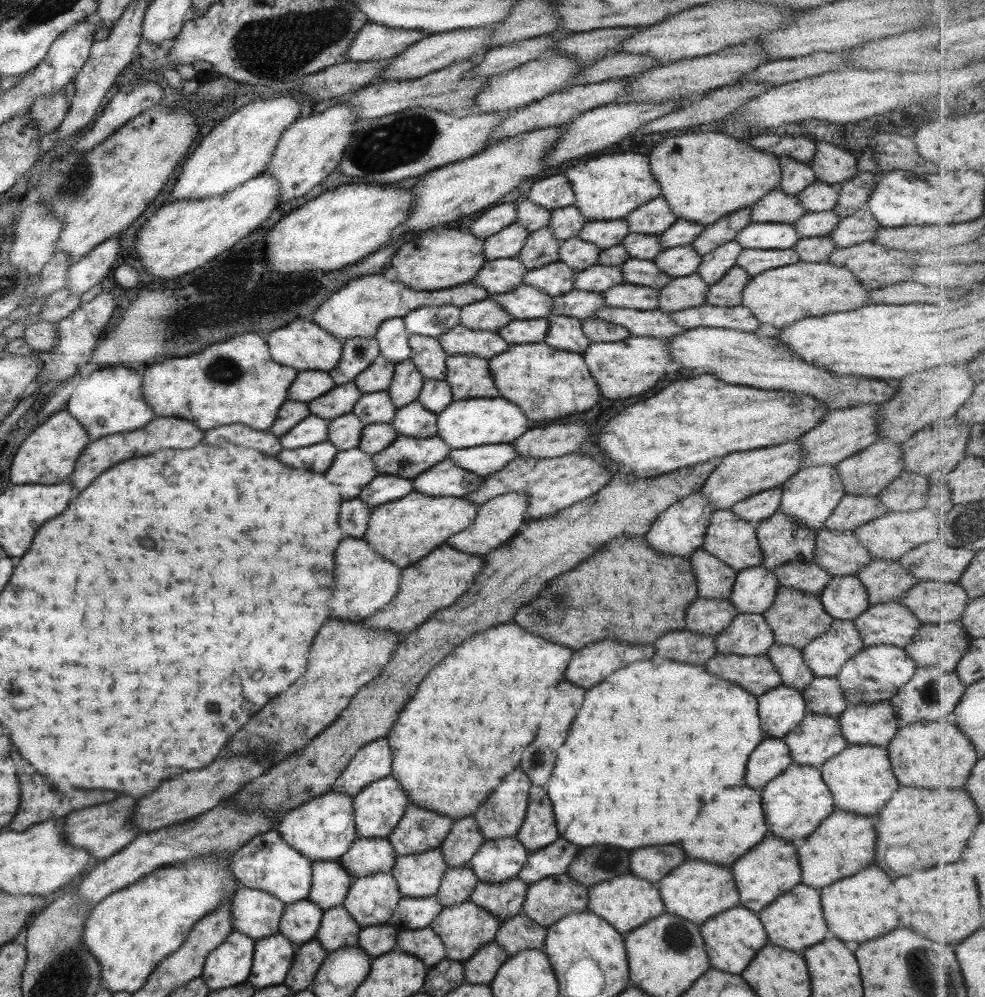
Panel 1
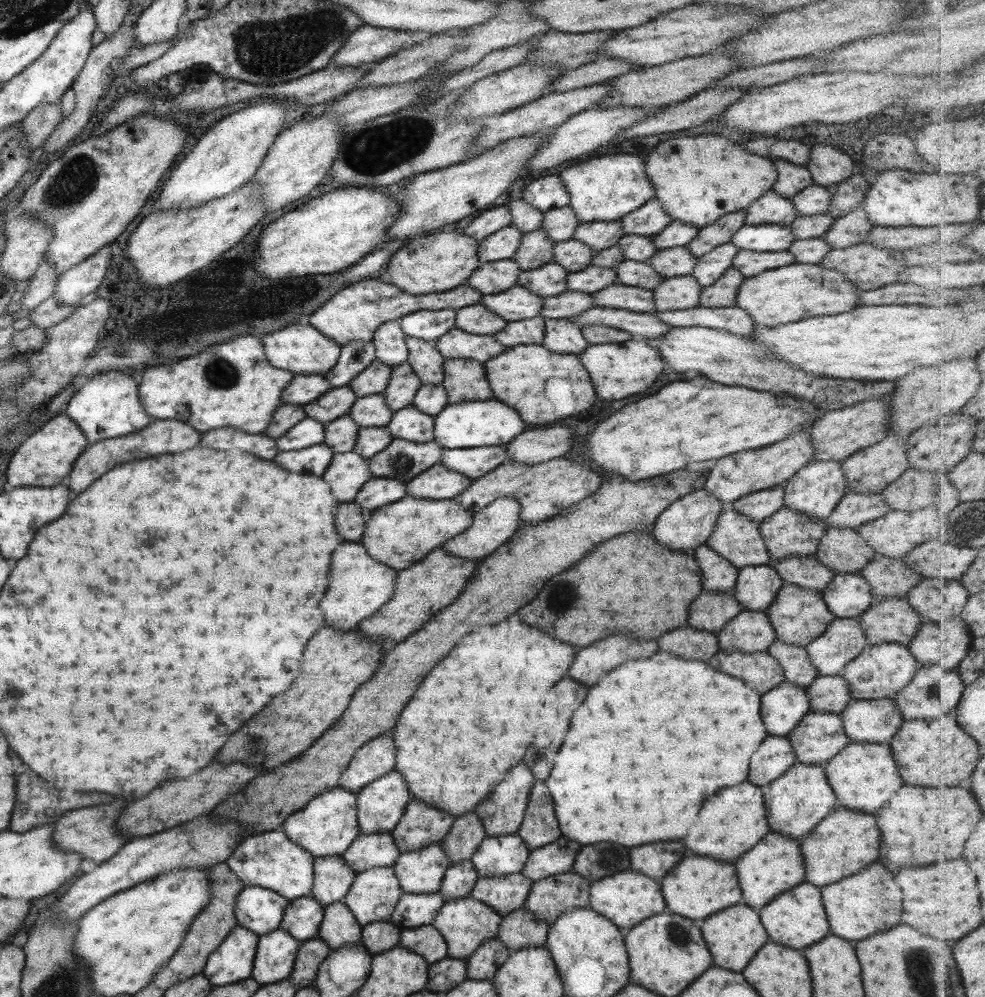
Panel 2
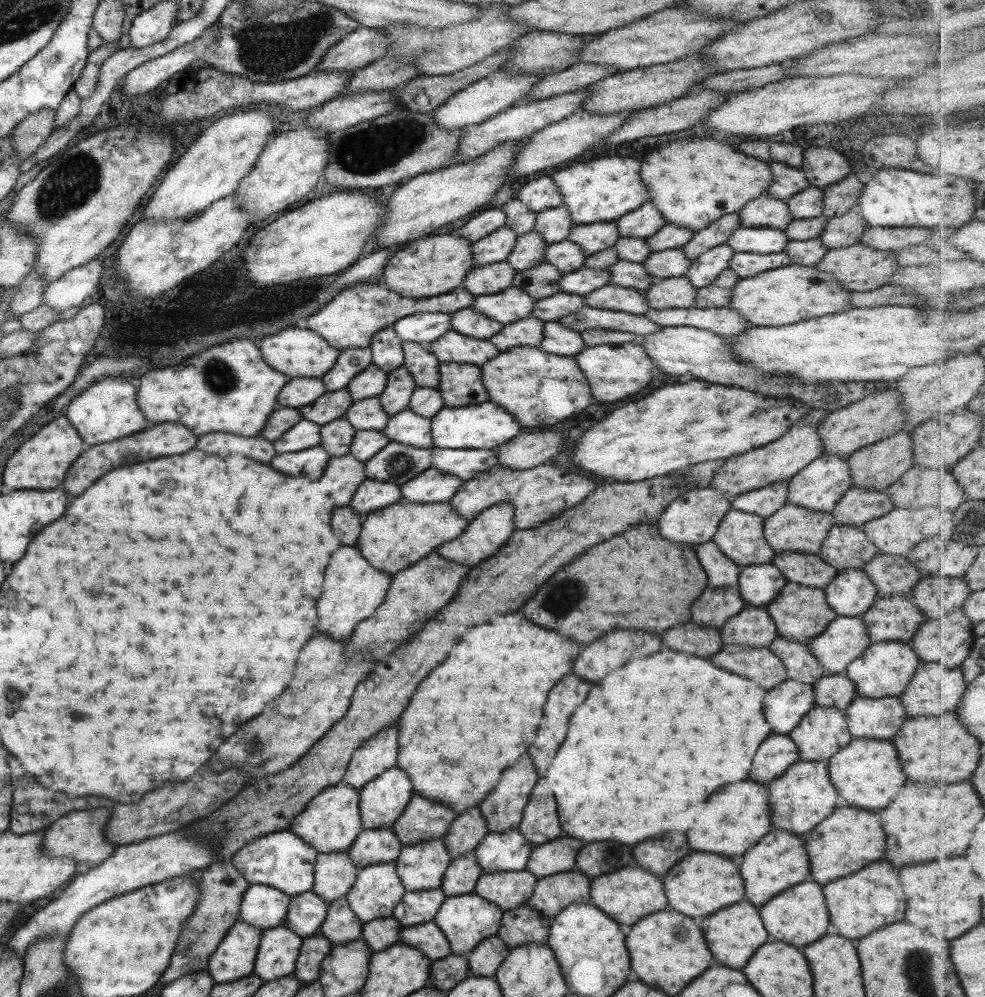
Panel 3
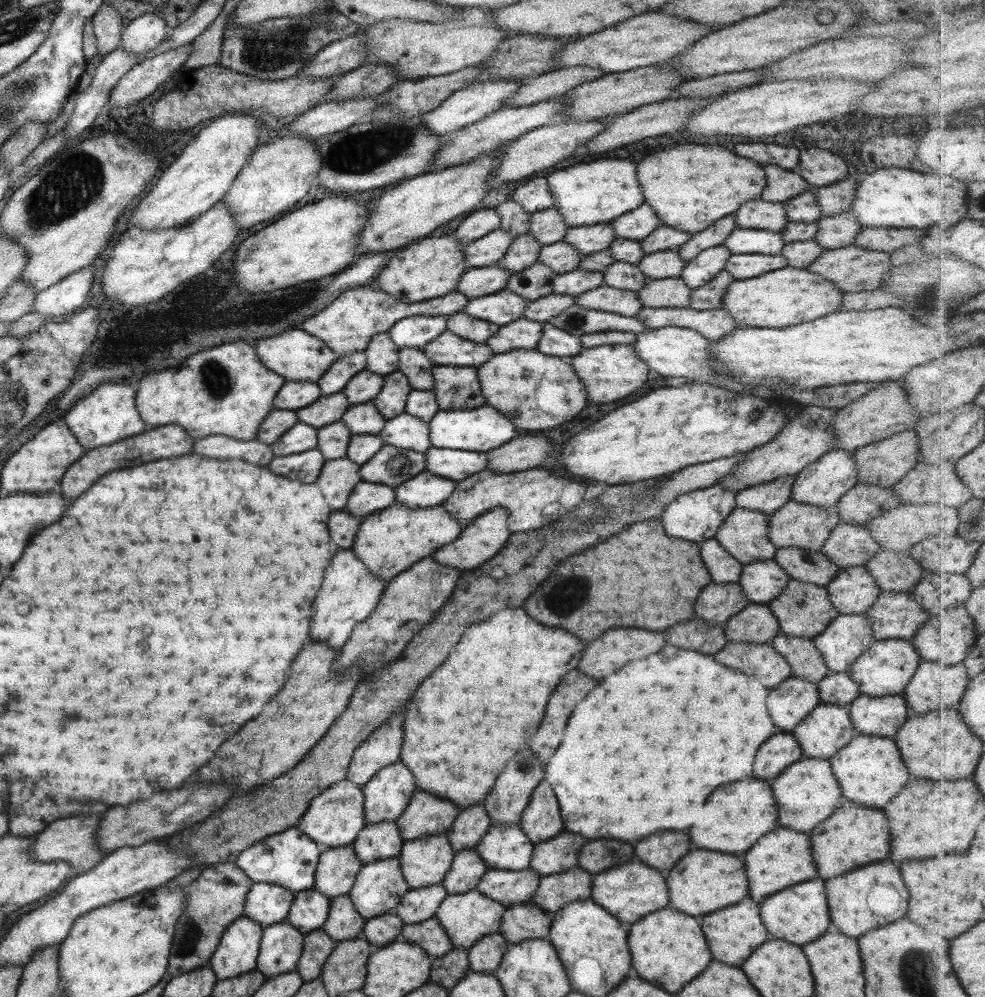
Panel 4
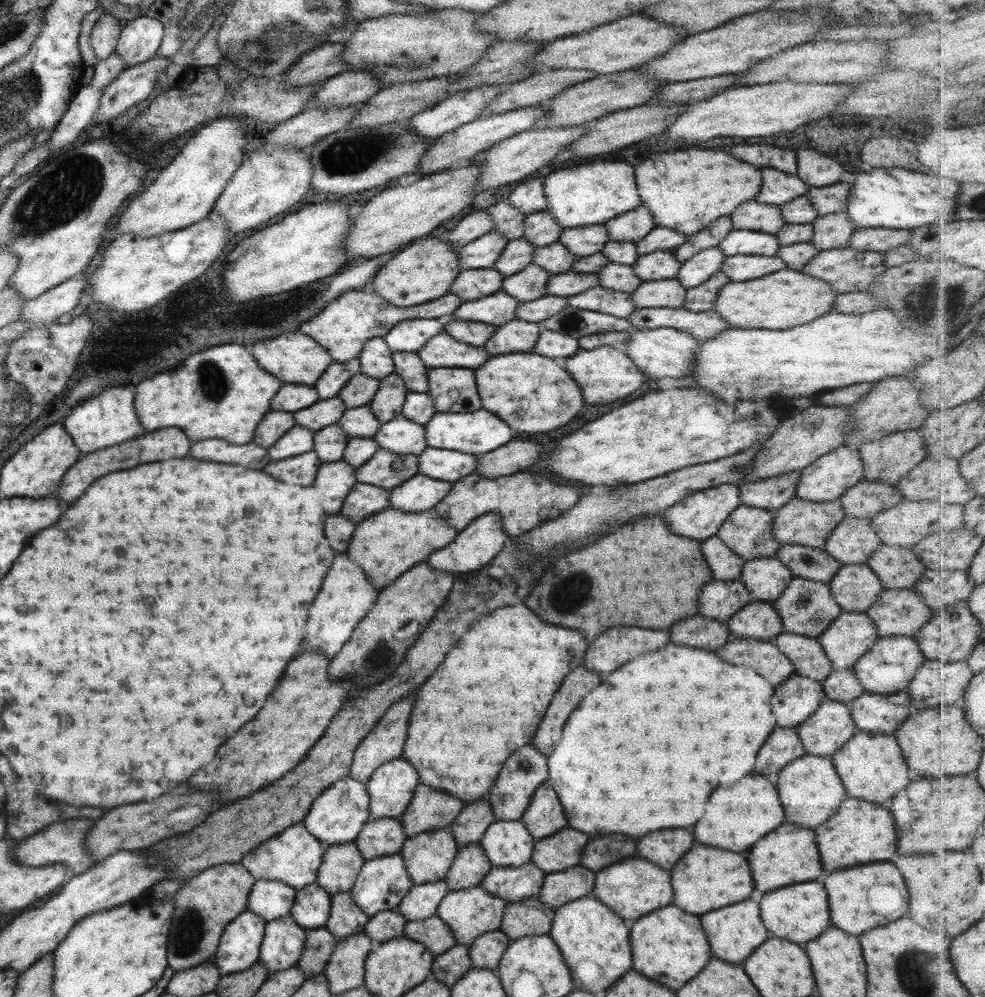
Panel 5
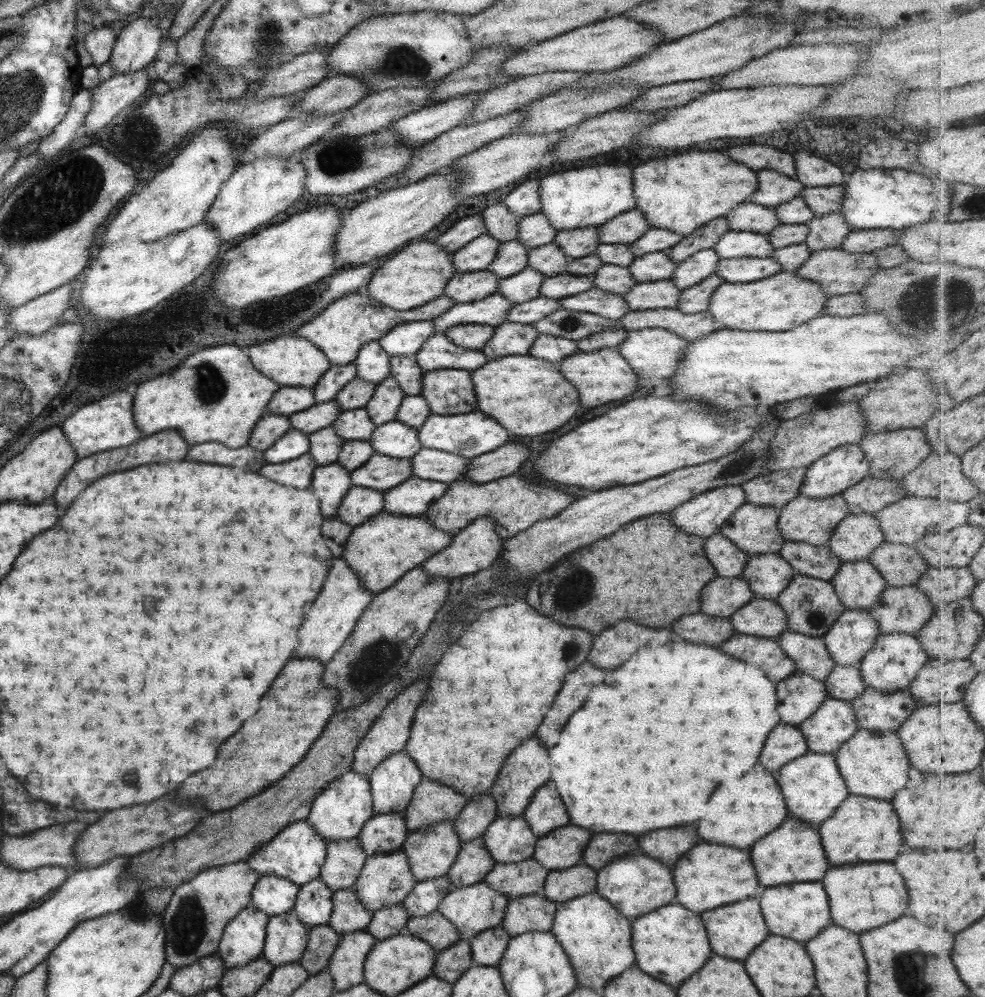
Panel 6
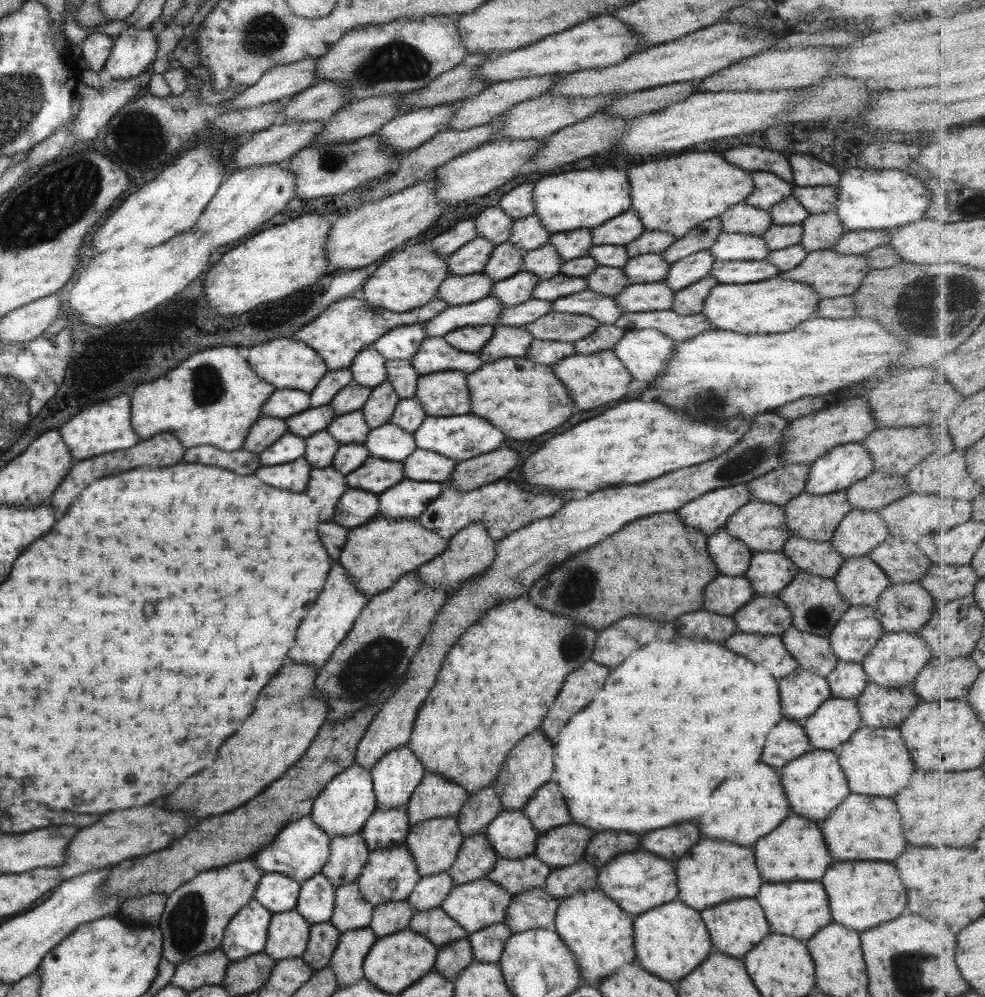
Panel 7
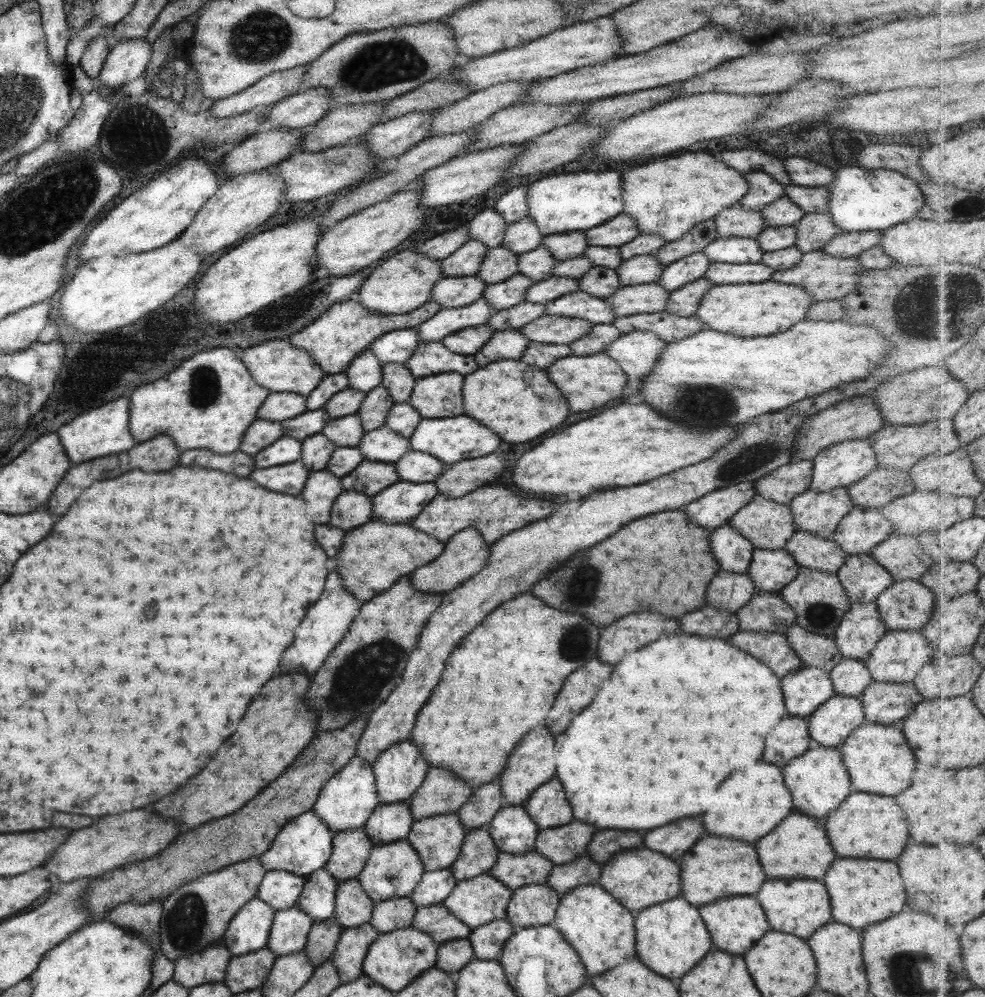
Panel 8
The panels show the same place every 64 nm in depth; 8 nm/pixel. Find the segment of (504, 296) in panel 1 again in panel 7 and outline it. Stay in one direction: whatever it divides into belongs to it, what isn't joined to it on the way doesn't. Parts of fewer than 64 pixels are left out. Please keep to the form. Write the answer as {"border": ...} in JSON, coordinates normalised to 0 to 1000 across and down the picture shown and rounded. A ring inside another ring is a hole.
{"border":[[[498,296],[476,305],[455,307],[430,324],[432,339],[450,337],[464,328],[503,327],[510,310],[510,305]]]}

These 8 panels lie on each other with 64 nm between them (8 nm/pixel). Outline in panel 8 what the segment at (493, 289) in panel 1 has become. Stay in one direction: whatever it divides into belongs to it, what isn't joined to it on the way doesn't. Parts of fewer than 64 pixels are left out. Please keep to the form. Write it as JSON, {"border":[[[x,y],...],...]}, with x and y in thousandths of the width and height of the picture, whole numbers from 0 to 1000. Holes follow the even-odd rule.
{"border":[[[482,276],[471,278],[452,278],[446,281],[446,285],[442,285],[442,289],[438,291],[436,302],[441,302],[449,309],[462,309],[472,307],[486,301],[491,294],[492,285]]]}

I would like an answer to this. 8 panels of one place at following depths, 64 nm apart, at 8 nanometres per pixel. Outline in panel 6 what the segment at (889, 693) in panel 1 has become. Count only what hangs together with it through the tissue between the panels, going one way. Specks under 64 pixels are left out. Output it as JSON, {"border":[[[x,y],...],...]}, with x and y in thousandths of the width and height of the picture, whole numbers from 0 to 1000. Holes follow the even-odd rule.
{"border":[[[907,635],[894,637],[888,641],[887,647],[869,666],[878,689],[892,694],[909,694],[922,691],[923,685],[929,680],[931,673],[942,663],[943,658],[928,637]]]}

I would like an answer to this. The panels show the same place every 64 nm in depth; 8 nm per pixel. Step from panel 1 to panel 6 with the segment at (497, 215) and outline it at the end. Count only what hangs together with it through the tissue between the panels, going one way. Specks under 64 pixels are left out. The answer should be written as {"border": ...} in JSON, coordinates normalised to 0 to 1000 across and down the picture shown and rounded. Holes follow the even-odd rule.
{"border":[[[480,215],[465,222],[452,235],[444,238],[441,244],[453,252],[461,254],[471,245],[493,234],[488,216]]]}

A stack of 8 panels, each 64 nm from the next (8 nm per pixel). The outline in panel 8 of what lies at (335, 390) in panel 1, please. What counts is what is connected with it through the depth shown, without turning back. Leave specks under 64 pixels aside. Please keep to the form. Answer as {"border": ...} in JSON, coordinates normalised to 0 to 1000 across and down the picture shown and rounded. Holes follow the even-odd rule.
{"border":[[[328,411],[308,412],[296,420],[286,421],[287,435],[306,443],[312,437],[325,433],[337,419]]]}

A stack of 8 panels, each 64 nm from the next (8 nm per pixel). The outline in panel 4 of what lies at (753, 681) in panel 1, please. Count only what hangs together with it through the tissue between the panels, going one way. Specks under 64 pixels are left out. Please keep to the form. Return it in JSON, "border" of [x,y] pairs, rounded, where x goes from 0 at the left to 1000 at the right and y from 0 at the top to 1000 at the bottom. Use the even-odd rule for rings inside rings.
{"border":[[[737,644],[724,662],[728,666],[759,675],[779,692],[789,689],[802,679],[803,673],[797,661],[782,646]]]}

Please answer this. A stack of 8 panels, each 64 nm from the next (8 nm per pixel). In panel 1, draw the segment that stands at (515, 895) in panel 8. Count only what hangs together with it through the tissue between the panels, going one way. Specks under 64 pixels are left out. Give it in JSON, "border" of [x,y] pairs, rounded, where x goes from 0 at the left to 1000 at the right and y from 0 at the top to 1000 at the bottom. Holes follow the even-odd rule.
{"border":[[[527,915],[508,926],[501,944],[517,960],[533,953],[551,954],[553,938],[553,930],[547,929],[537,923],[530,915]]]}

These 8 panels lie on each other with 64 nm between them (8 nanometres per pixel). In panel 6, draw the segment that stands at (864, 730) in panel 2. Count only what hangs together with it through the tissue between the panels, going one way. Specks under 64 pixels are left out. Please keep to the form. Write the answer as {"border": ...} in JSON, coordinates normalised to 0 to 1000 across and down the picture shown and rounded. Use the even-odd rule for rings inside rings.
{"border":[[[881,689],[862,703],[871,730],[909,734],[930,708],[922,691],[892,694]]]}

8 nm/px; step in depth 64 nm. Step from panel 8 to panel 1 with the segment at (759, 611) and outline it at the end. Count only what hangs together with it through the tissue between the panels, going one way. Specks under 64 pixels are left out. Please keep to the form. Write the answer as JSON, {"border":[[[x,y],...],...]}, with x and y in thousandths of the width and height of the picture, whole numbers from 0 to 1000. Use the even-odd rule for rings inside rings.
{"border":[[[749,616],[738,630],[725,638],[730,656],[776,657],[785,645],[785,635],[771,616]]]}

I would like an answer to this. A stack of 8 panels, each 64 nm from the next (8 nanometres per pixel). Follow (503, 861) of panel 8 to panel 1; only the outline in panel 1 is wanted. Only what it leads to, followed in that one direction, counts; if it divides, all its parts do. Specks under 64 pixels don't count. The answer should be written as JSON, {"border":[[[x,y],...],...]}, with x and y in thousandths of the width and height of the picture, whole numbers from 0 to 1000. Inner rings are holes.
{"border":[[[524,880],[506,887],[485,885],[475,903],[511,926],[528,915],[535,890]]]}

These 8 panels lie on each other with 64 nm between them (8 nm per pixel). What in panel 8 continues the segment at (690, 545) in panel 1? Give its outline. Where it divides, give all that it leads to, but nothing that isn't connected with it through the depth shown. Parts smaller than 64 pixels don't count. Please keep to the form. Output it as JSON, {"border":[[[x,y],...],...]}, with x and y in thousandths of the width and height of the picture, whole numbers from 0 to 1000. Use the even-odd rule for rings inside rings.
{"border":[[[751,483],[738,489],[717,493],[691,511],[702,526],[714,529],[721,535],[737,526],[742,518],[765,497],[764,484]]]}

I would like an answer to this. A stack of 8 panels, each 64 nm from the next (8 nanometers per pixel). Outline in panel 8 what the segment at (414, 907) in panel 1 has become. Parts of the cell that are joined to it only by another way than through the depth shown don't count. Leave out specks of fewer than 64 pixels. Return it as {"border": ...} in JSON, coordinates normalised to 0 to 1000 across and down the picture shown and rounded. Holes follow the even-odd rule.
{"border":[[[448,871],[430,875],[427,883],[421,888],[414,900],[422,910],[447,907],[458,895],[462,886],[463,883],[457,876],[457,872]]]}

